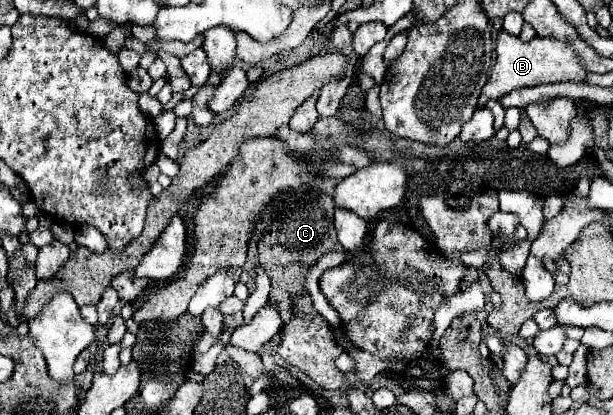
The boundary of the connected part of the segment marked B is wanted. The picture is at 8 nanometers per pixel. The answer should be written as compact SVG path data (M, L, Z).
M500 31L496 39L496 65L492 69L490 81L484 85L484 91L478 99L478 107L484 107L490 99L500 99L502 95L520 89L520 87L534 87L542 83L558 83L558 81L586 81L586 69L574 53L574 47L570 41L562 39L546 39L546 37L534 37L530 43L522 43L518 37Z

